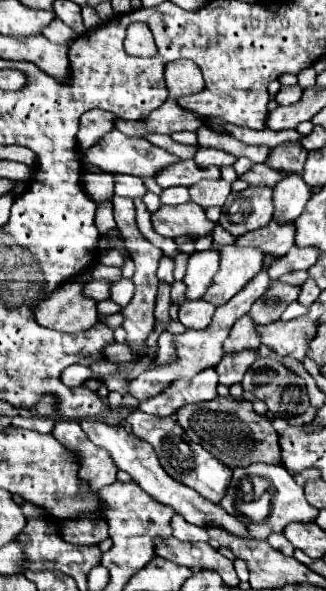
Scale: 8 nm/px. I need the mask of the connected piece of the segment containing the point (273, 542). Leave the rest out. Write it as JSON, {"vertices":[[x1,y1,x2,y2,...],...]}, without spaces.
{"vertices":[[272,534,270,538,268,538,268,544,272,546,272,548,276,548,278,552,282,552,282,554,286,554,286,556,294,556,294,546,284,538,284,534]]}

